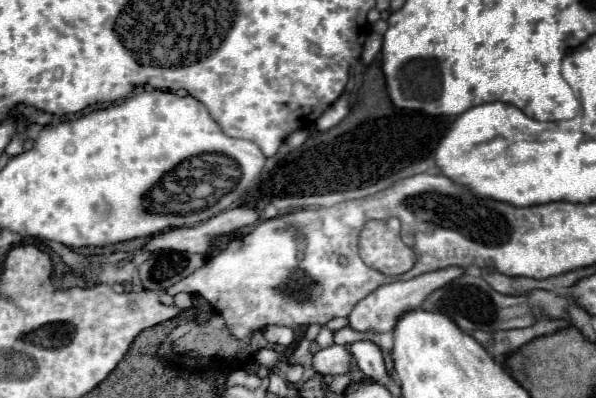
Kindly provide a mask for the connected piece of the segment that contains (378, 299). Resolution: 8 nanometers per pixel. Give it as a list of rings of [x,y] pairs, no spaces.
[[[451,265],[451,267],[443,267],[443,269],[437,269],[437,271],[429,271],[429,273],[417,275],[413,279],[409,279],[409,281],[393,281],[395,285],[381,285],[379,289],[375,289],[373,293],[369,293],[363,301],[359,301],[355,305],[355,309],[349,315],[349,325],[355,331],[369,331],[369,329],[373,329],[377,333],[393,331],[393,327],[397,325],[397,321],[401,319],[401,315],[405,315],[407,311],[419,309],[419,305],[425,301],[425,297],[429,293],[433,293],[435,289],[451,283],[453,279],[457,279],[463,273],[465,273],[463,267]]]

